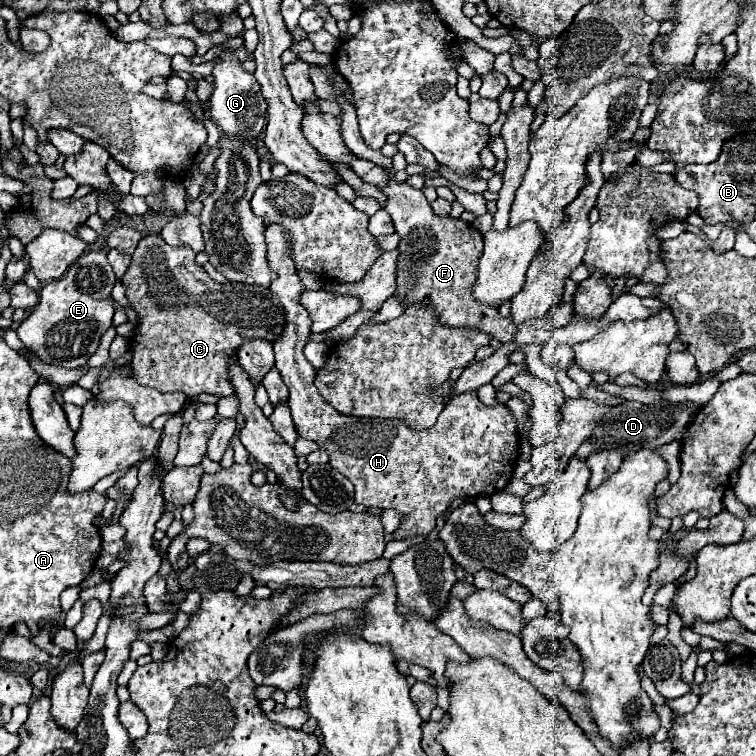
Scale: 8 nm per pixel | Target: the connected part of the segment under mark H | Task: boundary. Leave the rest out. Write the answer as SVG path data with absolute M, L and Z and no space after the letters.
M270 224L266 228L266 246L270 268L278 272L278 278L270 284L270 292L280 298L288 320L284 336L274 344L274 352L276 370L290 390L288 406L292 420L302 438L330 452L330 466L354 484L356 504L398 510L406 520L396 532L396 538L408 538L430 534L436 526L436 518L448 510L452 500L460 496L492 496L504 490L520 456L518 424L506 404L484 406L476 392L462 392L446 402L432 430L412 432L400 424L400 420L340 416L322 400L314 386L316 370L304 356L304 346L312 334L312 320L308 310L300 304L300 296L306 288L292 260L292 238L280 224Z

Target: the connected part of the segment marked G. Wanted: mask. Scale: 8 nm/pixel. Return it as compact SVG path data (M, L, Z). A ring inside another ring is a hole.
M224 50L220 56L220 62L214 66L214 92L210 98L210 118L218 128L228 136L238 138L256 138L264 128L266 118L266 104L260 94L260 84L256 82L254 74L248 74L242 68L242 62L228 50Z

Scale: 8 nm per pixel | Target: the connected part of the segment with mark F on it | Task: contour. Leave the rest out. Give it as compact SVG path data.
M390 178L382 192L386 194L386 212L390 214L396 234L400 236L396 296L400 296L406 306L430 300L430 306L440 316L442 324L484 330L502 344L512 340L516 332L514 322L500 316L498 306L480 304L476 298L472 298L478 260L484 252L482 234L460 218L436 216L422 190L416 190L406 182L398 184L394 178Z

